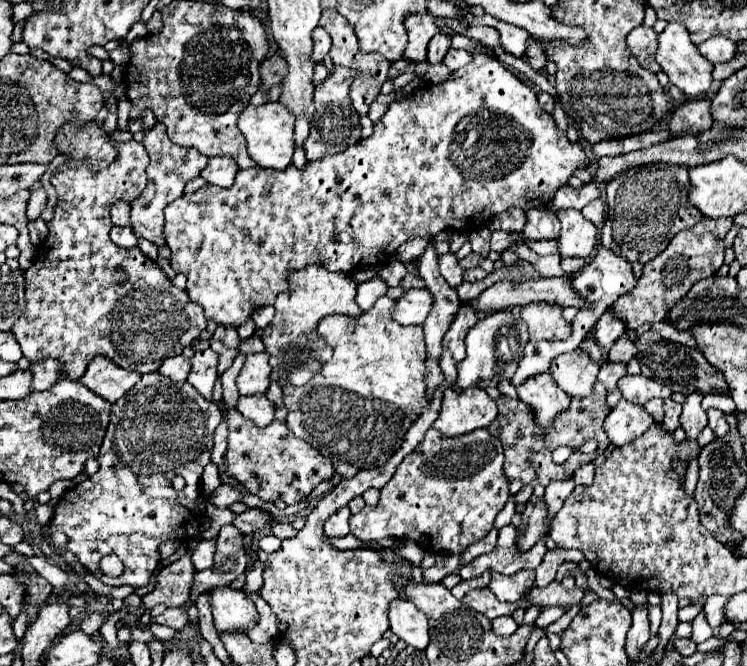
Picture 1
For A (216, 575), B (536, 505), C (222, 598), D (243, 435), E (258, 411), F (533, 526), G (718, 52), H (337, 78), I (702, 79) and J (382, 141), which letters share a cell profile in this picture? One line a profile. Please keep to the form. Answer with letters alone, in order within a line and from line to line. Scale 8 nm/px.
A
B F
C
D
E
G
H
I
J

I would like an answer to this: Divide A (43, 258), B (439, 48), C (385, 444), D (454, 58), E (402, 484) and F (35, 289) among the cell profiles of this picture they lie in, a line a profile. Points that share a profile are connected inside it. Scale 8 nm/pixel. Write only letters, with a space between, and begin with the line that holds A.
A F
B
C
D
E

